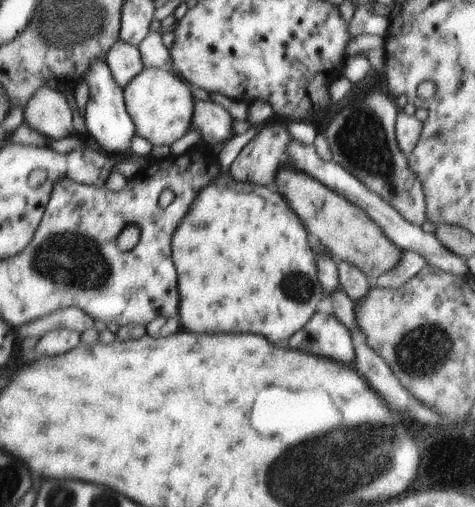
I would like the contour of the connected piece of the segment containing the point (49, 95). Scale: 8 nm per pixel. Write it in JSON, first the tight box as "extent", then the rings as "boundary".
{"extent":[24,86,76,140],"boundary":[[[44,86],[26,106],[24,118],[47,138],[62,140],[74,134],[76,114],[60,89]]]}

